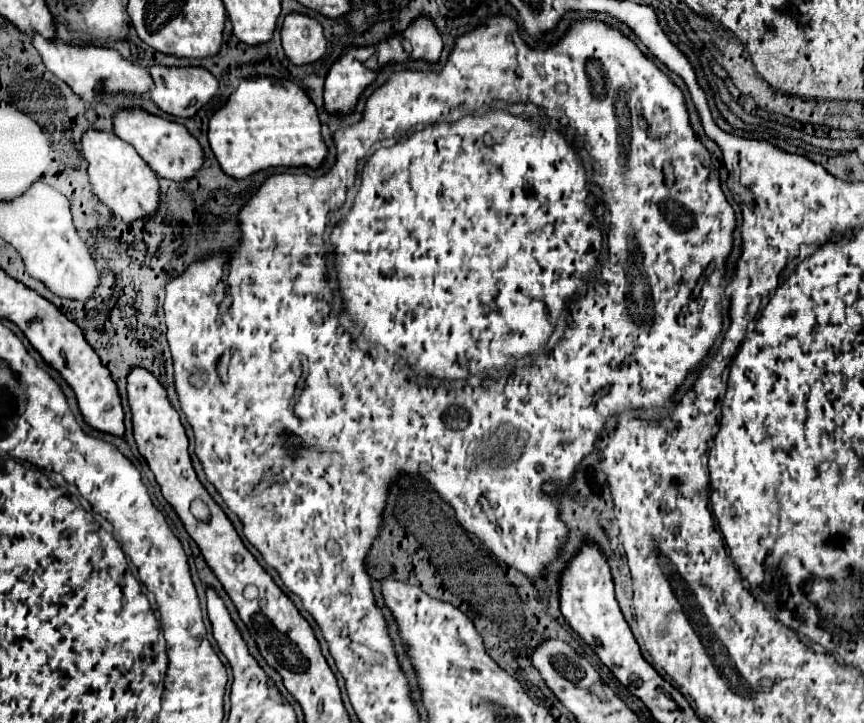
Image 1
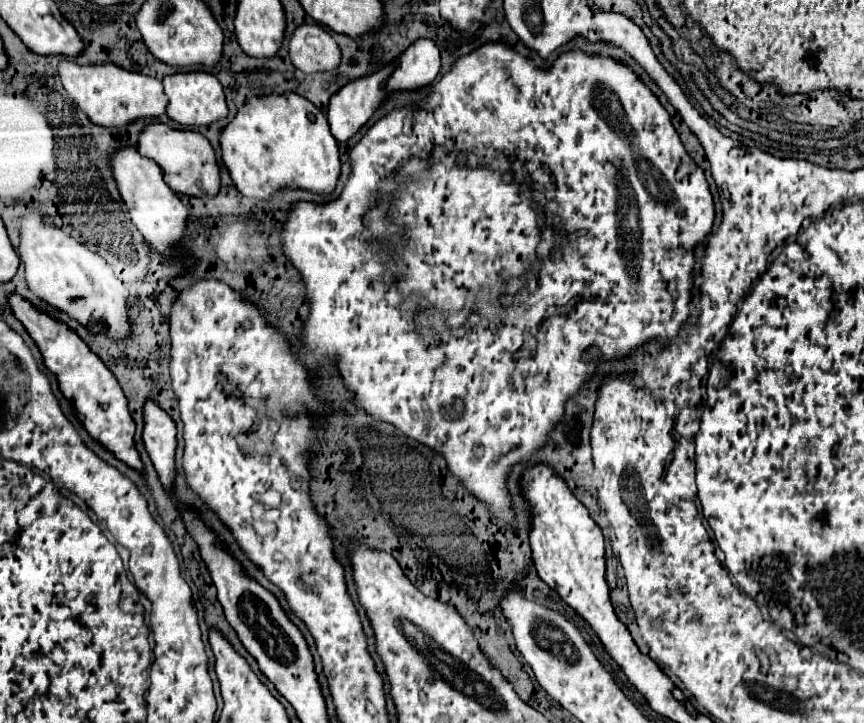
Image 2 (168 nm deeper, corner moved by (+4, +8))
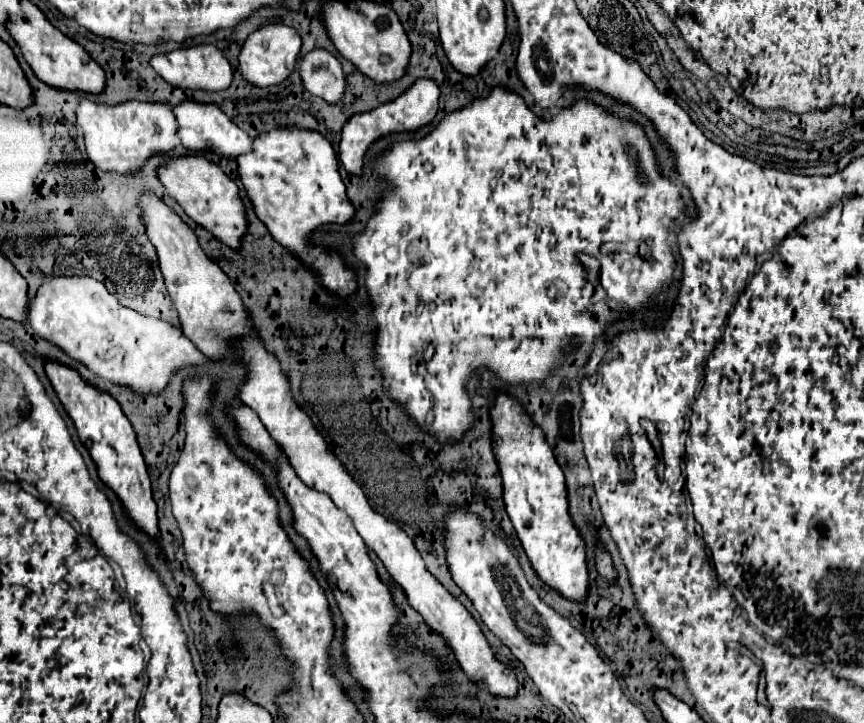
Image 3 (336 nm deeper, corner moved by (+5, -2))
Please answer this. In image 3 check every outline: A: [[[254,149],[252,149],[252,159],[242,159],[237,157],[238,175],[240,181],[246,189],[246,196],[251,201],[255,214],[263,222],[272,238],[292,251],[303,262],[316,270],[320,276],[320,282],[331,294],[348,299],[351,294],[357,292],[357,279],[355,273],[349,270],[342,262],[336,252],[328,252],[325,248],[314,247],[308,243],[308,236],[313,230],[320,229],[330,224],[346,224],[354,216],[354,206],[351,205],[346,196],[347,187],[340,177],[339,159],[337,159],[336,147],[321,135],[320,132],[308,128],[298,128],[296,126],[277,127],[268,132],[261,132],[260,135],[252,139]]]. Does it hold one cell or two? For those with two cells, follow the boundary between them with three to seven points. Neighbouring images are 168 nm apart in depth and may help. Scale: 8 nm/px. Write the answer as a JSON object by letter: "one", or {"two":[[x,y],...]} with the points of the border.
{"A":"one"}

